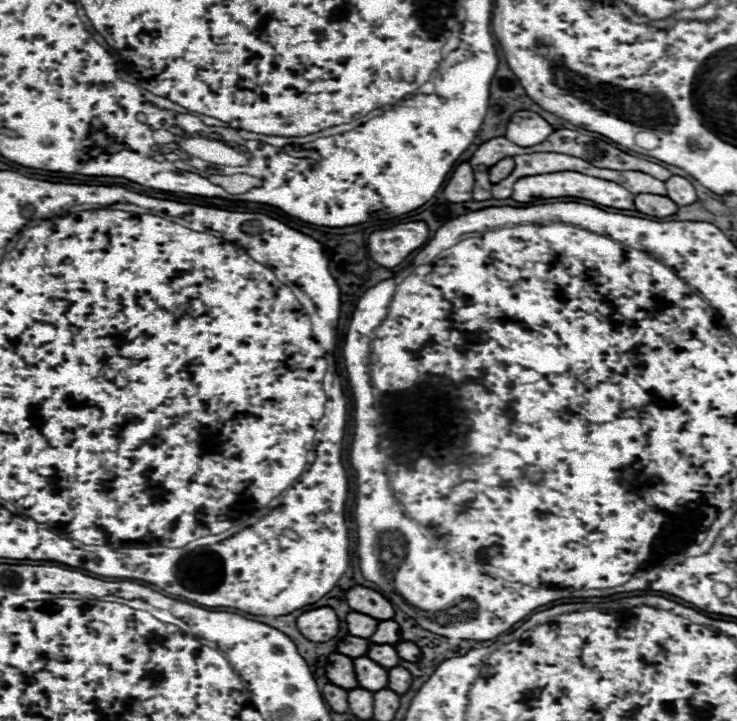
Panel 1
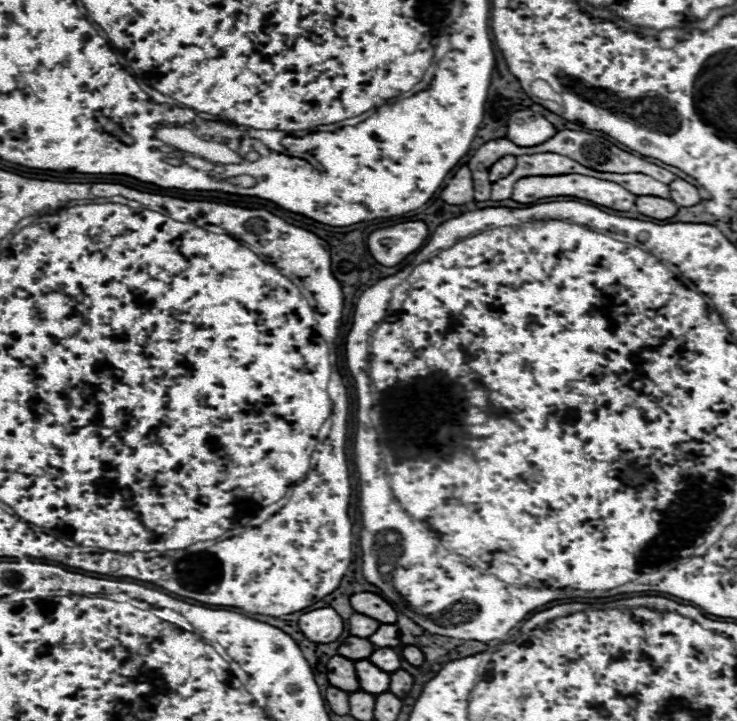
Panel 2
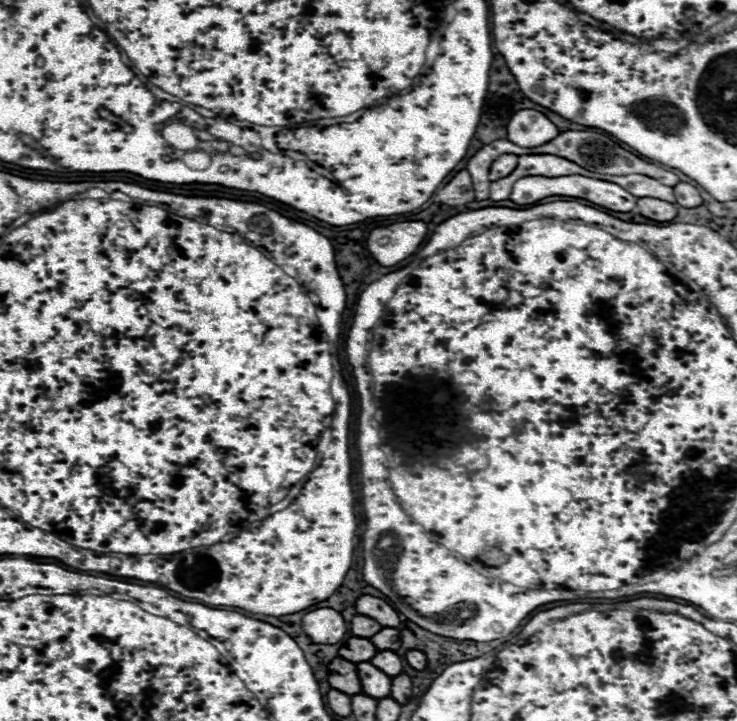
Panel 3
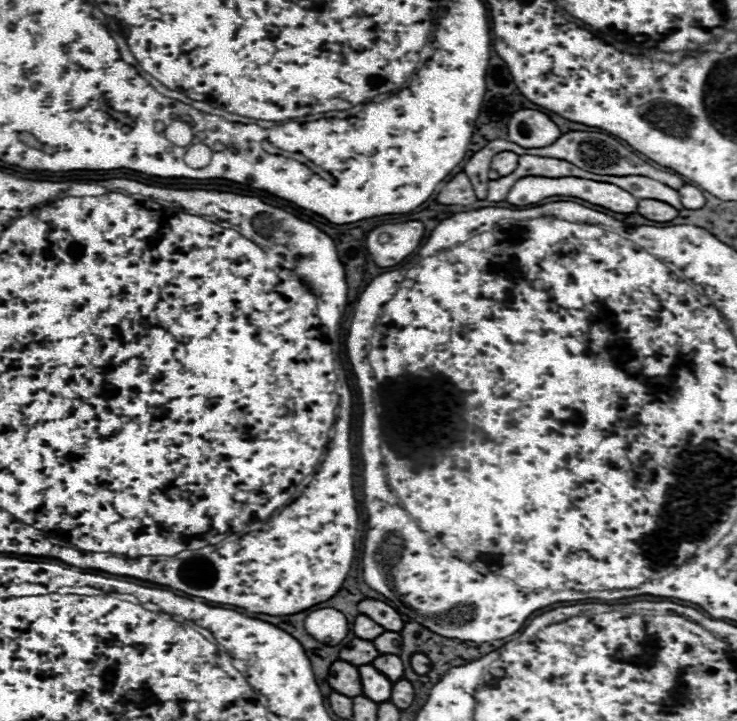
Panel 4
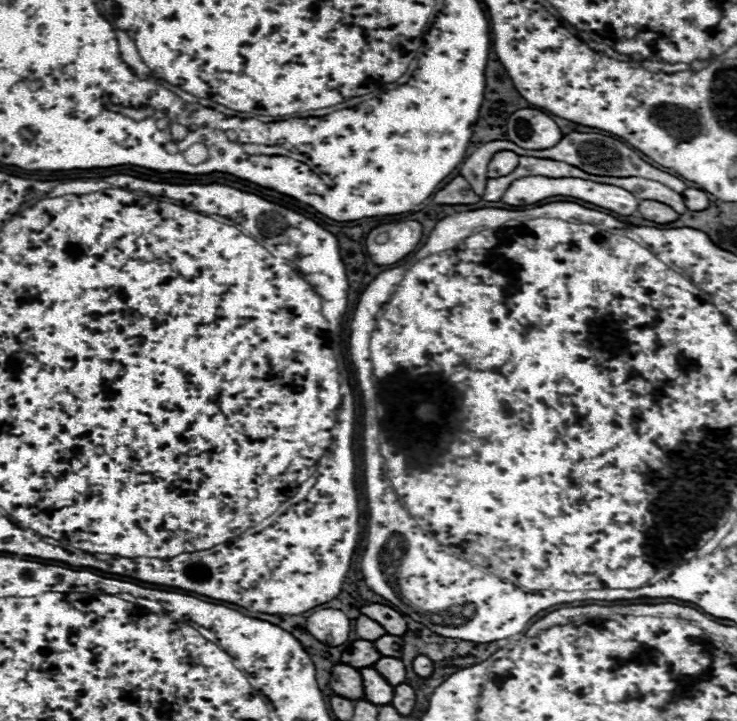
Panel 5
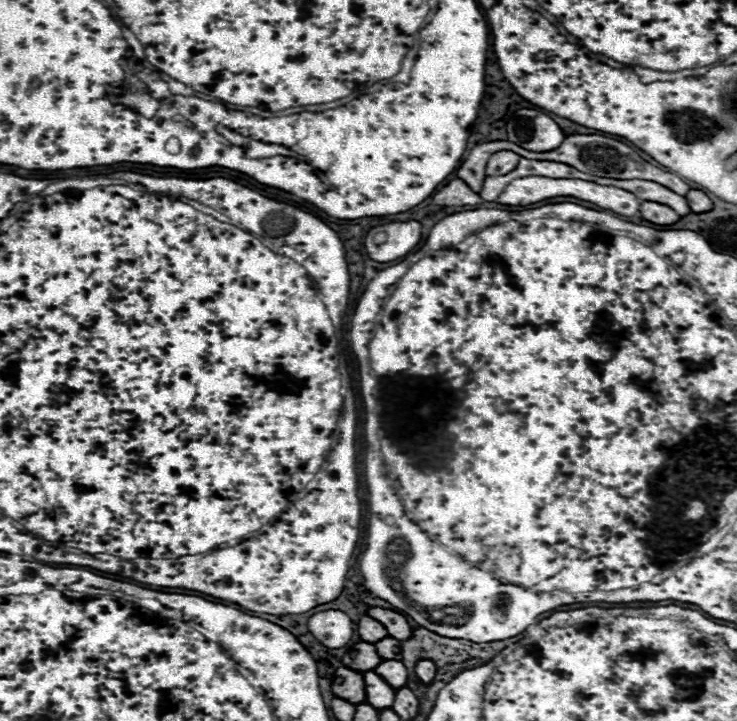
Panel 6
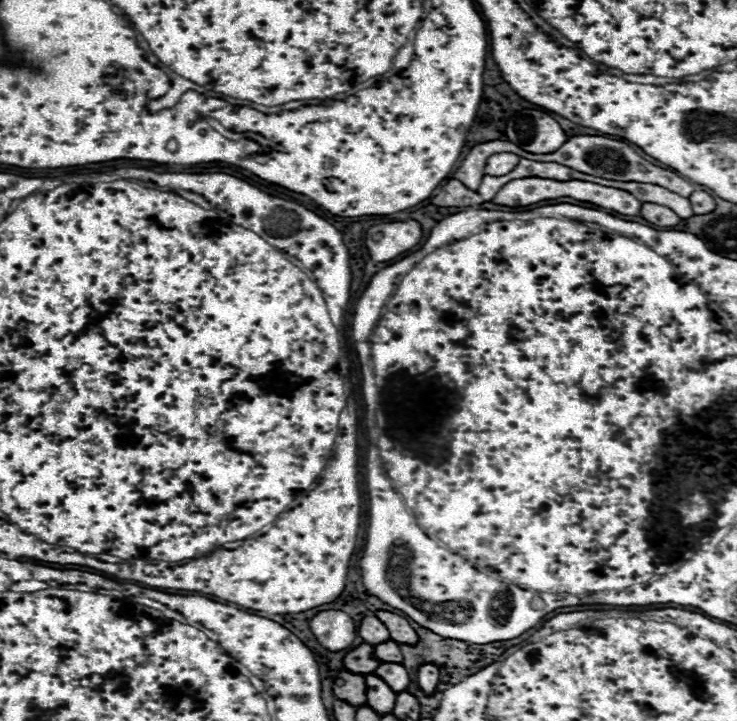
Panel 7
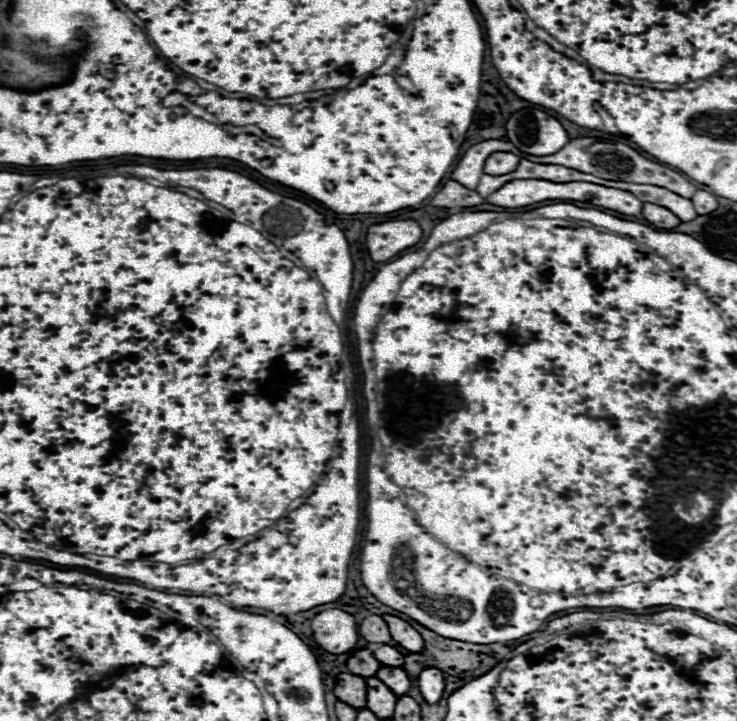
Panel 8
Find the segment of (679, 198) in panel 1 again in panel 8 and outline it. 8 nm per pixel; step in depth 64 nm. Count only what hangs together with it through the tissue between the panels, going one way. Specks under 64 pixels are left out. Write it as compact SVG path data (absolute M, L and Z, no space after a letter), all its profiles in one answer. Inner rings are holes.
M698 190L696 196L692 196L692 204L694 204L698 214L710 214L710 212L714 212L718 208L716 196L706 192L706 190Z

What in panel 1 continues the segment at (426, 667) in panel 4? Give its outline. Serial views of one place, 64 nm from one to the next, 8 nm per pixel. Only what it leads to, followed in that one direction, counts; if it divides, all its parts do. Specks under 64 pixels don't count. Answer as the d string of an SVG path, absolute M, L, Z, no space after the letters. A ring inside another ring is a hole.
M408 642L398 644L398 646L396 646L396 652L398 652L398 656L400 656L402 660L406 660L406 662L418 662L420 656L422 656L420 648L416 648L416 644L408 644Z

